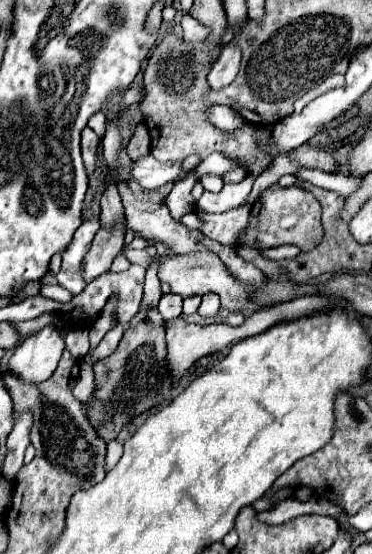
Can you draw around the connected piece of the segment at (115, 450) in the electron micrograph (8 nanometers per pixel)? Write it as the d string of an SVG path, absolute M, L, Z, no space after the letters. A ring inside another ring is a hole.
M115 439L109 441L109 445L107 445L107 469L111 469L121 459L121 453L123 453L123 445Z

